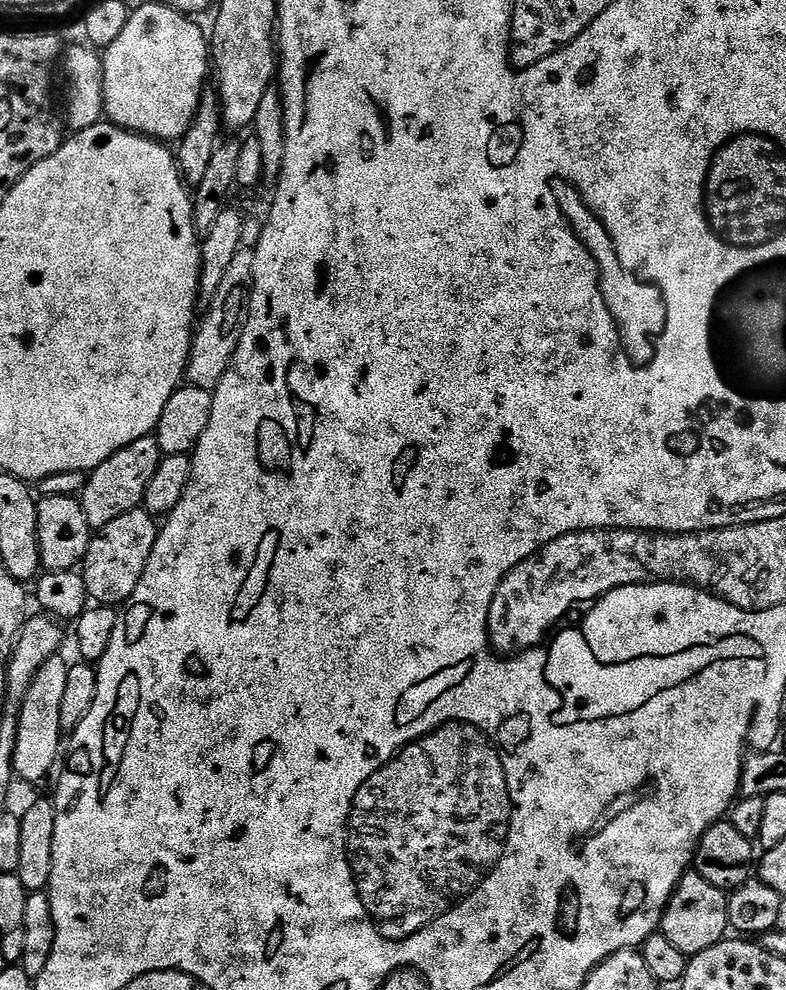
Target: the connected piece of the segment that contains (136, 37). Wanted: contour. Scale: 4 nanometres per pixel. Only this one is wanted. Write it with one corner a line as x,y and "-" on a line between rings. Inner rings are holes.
158,2
144,4
140,9
133,11
126,22
126,30
114,38
110,47
103,49
104,61
104,116
107,123
114,124
118,128
124,128
128,132
135,132
137,136
148,136
152,140
161,142
178,142
190,130
190,122
194,122
194,114
200,105
200,95
206,90
204,79
210,76
210,40
204,32
195,24
191,15
174,10
170,6
162,6

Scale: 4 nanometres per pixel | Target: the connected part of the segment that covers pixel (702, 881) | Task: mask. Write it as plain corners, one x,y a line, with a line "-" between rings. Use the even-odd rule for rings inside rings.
690,870
678,882
660,919
659,931
670,938
670,943
677,950
682,950
684,956
691,958
702,954
702,950
710,950
710,946
722,942
729,935
728,898
729,893
725,889
710,886
706,878

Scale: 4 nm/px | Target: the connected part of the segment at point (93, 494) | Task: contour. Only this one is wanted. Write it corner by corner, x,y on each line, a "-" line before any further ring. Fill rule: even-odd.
143,436
138,442
130,442
130,446
118,450
118,454
95,468
85,479
84,490
79,497
88,527
99,530
102,526
114,522
114,518
122,518
122,514
141,507
146,486
150,484
154,470
158,470
161,459
162,453
155,439
152,436

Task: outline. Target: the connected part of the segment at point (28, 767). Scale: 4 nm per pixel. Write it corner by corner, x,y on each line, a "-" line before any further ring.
57,654
44,661
36,675
32,677
32,685
26,694
26,702
20,711
18,722
18,742
14,746
14,770
17,777
28,784
36,784
44,780
52,772
62,756
60,735
65,731
62,726
62,697
66,691
66,678
70,667
69,661
63,660
63,655

